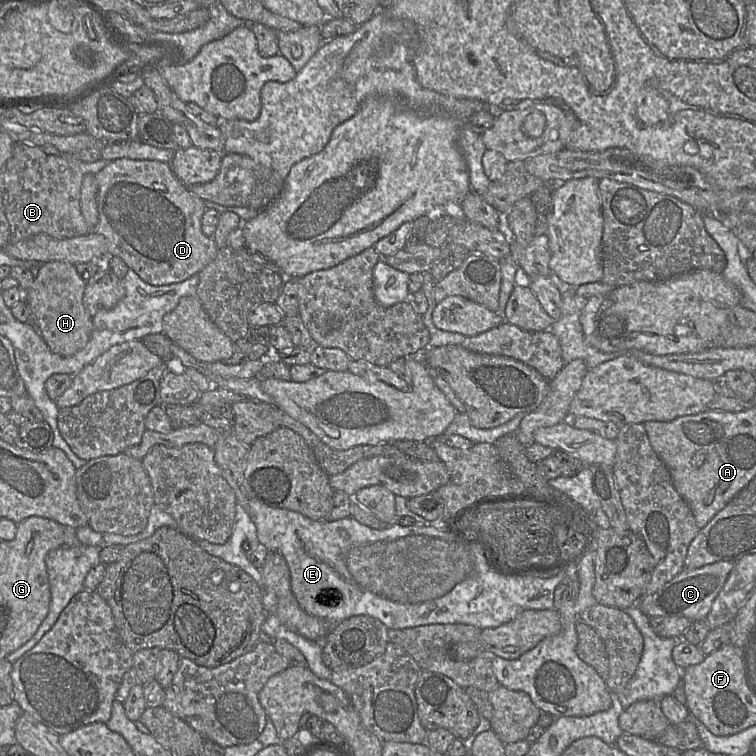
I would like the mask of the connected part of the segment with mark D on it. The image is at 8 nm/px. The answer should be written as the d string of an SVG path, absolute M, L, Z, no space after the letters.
M120 158L109 161L107 165L95 175L95 177L98 185L97 204L99 220L93 229L93 232L101 234L106 238L108 256L121 258L143 281L154 286L183 282L191 276L198 274L215 259L219 248L217 247L213 237L204 235L201 229L201 218L207 209L204 205L204 200L190 192L188 188L175 176L170 163L158 160L132 160L128 158Z

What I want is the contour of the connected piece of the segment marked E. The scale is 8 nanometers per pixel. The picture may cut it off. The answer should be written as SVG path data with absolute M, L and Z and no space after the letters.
M249 499L248 514L254 522L259 543L269 552L279 552L290 570L291 589L299 605L308 614L330 625L356 615L380 620L388 629L404 629L429 624L462 623L480 629L495 628L513 620L525 610L554 609L554 592L566 571L555 577L507 577L493 572L480 546L453 540L444 525L412 526L394 524L377 529L358 522L352 516L329 521L312 520L299 512L268 506Z

